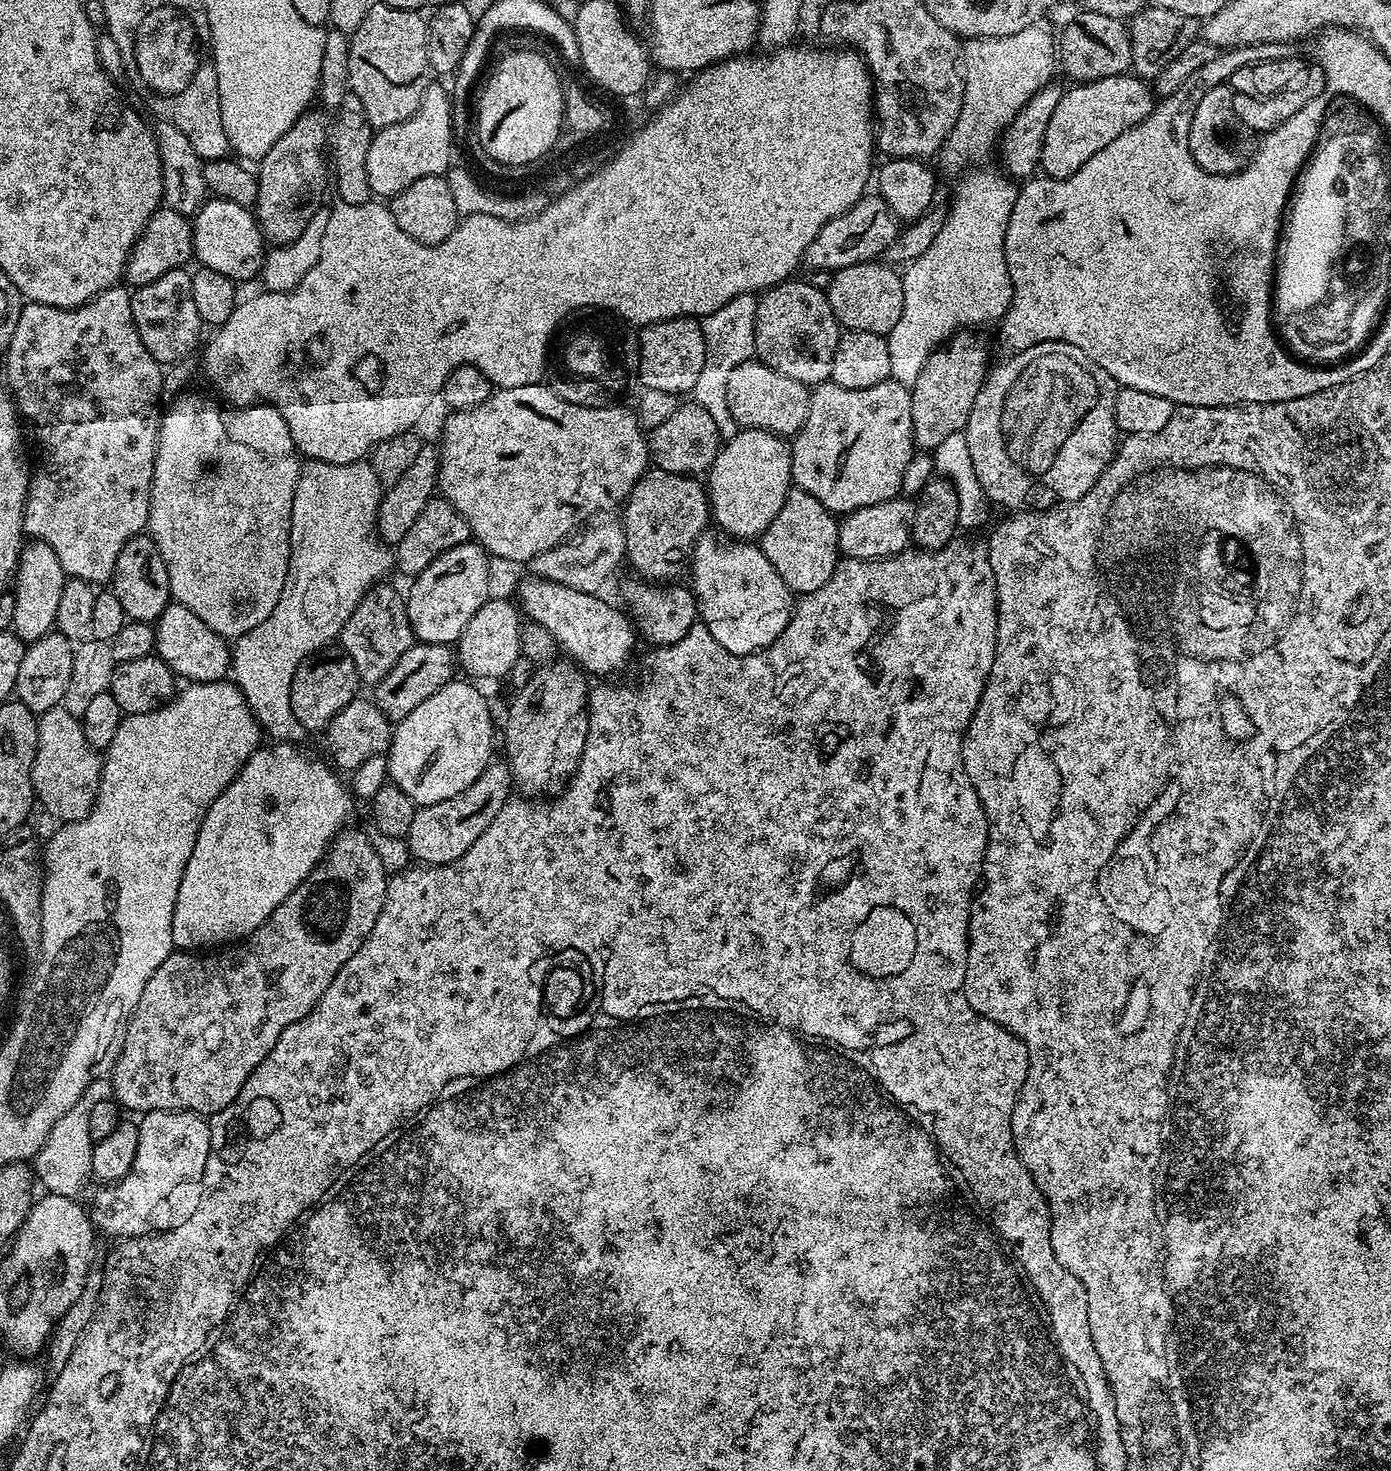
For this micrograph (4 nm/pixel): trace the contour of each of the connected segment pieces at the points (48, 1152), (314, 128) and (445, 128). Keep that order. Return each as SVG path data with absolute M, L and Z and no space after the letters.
M91 1089L83 1092L82 1098L71 1106L66 1114L58 1118L48 1135L46 1144L33 1157L32 1169L37 1181L45 1187L51 1195L77 1197L85 1186L92 1171L92 1145L90 1138L90 1110L94 1094Z
M309 110L298 122L258 162L256 181L258 198L254 205L254 215L269 245L290 244L306 229L306 224L320 207L324 196L324 172L326 176L326 145L330 132L326 120Z
M440 82L429 83L428 89L422 94L422 102L418 106L418 110L414 110L414 114L410 118L406 118L402 122L398 122L389 128L381 128L375 133L370 142L370 154L366 154L366 178L370 178L370 190L377 196L385 196L391 198L396 193L406 190L406 186L410 186L410 182L418 182L418 178L426 178L427 176L444 176L449 171L452 160L452 132L454 133L454 125L452 122L452 97L447 87L436 84Z

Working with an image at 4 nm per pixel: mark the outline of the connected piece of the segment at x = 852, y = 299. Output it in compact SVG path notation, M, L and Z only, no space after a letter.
M869 262L846 266L842 270L832 273L832 281L826 291L830 302L830 310L834 310L834 318L840 323L841 329L887 337L888 332L894 330L894 326L898 326L898 318L902 318L904 282L901 273L887 263Z

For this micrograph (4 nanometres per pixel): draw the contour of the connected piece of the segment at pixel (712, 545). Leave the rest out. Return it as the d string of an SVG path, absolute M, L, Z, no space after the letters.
M699 536L692 548L690 591L696 597L696 611L710 634L714 634L717 642L731 655L745 656L751 652L759 652L762 648L770 647L782 634L782 630L786 630L792 617L794 593L786 586L786 582L782 582L782 578L778 578L778 570L770 566L766 554L762 554L755 543L733 542L731 539L716 536Z

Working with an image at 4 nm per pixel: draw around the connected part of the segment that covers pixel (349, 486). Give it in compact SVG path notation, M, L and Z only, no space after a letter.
M301 463L292 503L292 560L286 586L282 586L274 614L254 630L235 637L230 648L231 679L248 699L261 729L267 735L269 732L273 741L305 739L304 727L290 710L290 682L294 682L296 667L323 653L327 649L324 647L339 637L350 614L393 567L393 553L377 533L381 497L382 485L371 463Z

